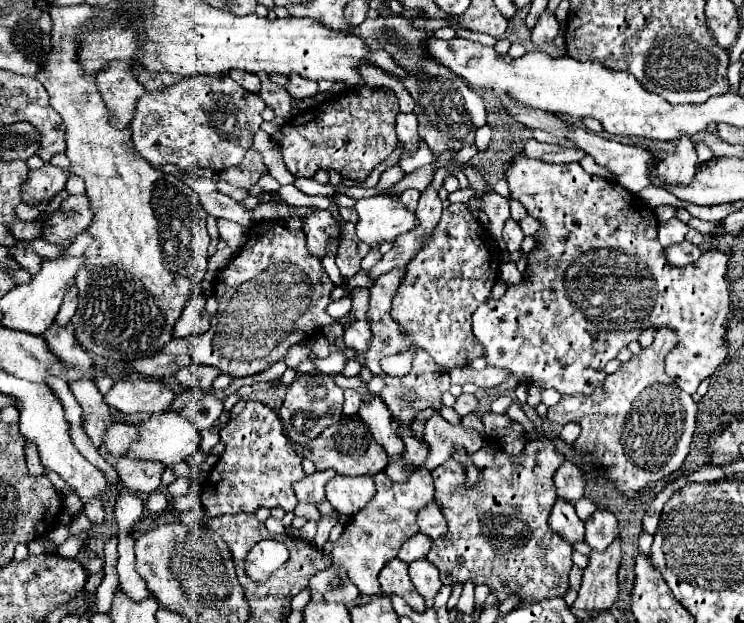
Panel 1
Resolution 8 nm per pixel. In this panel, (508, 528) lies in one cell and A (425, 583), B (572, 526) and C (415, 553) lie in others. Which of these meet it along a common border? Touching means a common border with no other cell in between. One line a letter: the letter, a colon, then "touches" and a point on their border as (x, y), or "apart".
A: touches (437, 569)
B: touches (551, 528)
C: touches (429, 550)

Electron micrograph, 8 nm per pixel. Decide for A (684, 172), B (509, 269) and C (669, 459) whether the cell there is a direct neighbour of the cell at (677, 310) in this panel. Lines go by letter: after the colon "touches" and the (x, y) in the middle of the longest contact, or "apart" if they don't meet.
A: apart
B: touches (520, 284)
C: touches (667, 355)

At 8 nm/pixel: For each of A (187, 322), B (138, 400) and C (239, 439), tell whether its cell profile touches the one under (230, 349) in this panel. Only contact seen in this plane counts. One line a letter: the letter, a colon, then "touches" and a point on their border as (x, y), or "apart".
A: touches (195, 334)
B: touches (152, 377)
C: apart

